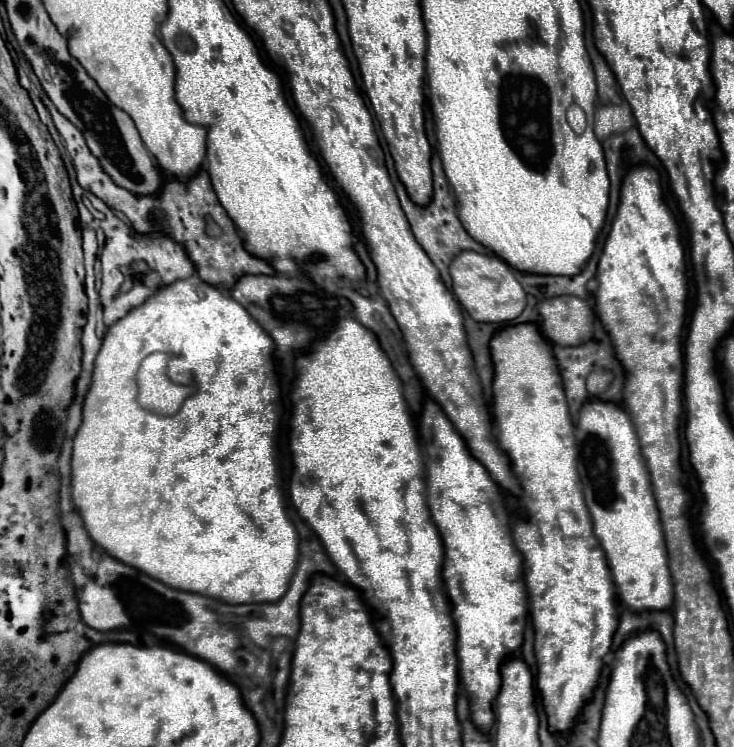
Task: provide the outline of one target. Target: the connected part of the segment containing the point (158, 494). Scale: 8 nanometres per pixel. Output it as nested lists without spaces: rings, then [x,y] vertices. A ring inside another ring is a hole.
[[[177,280],[161,290],[157,290],[155,296],[151,296],[149,300],[145,300],[141,306],[133,308],[127,316],[123,316],[121,320],[117,320],[107,336],[105,336],[105,346],[101,346],[99,354],[97,354],[97,360],[95,360],[95,372],[93,372],[93,382],[91,382],[91,388],[85,396],[85,404],[83,404],[83,424],[79,426],[77,434],[75,434],[75,440],[73,440],[73,456],[71,456],[71,490],[75,490],[75,496],[73,496],[73,502],[75,506],[79,508],[81,512],[81,518],[83,518],[83,524],[89,532],[89,536],[93,538],[93,542],[97,546],[101,546],[105,552],[109,552],[111,556],[115,556],[117,560],[133,566],[133,568],[139,568],[141,572],[149,574],[151,578],[171,586],[171,588],[177,588],[177,590],[187,590],[187,592],[197,592],[197,594],[203,594],[203,596],[213,596],[213,598],[219,598],[227,604],[249,604],[249,602],[275,602],[283,596],[283,592],[287,592],[289,588],[289,582],[291,582],[291,576],[295,572],[295,564],[297,564],[297,558],[299,558],[299,538],[297,538],[297,532],[293,528],[293,524],[289,522],[287,514],[285,514],[285,508],[283,508],[283,494],[281,494],[281,484],[279,484],[279,476],[277,476],[277,462],[275,462],[275,434],[277,434],[277,428],[279,428],[279,422],[281,422],[281,412],[283,412],[283,404],[279,402],[281,400],[281,392],[279,392],[279,382],[277,382],[277,374],[275,374],[275,366],[273,366],[273,358],[271,358],[271,352],[273,352],[273,340],[267,336],[267,332],[249,316],[249,312],[239,304],[235,302],[231,296],[225,296],[223,290],[211,286],[211,284],[203,284],[199,280],[199,284],[195,282],[187,282],[187,280]],[[151,352],[165,352],[165,354],[173,354],[177,358],[171,360],[171,380],[173,382],[179,382],[179,384],[191,384],[195,382],[197,384],[197,392],[189,398],[189,402],[183,404],[183,408],[173,414],[173,416],[159,416],[155,412],[149,412],[149,410],[143,410],[141,406],[137,406],[137,384],[135,384],[135,374],[139,370],[139,364],[145,356],[149,356]]]

